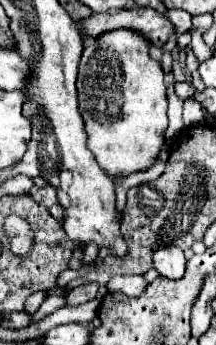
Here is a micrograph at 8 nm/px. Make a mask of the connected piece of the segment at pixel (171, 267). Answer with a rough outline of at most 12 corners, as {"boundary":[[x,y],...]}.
{"boundary":[[158,249],[154,267],[166,279],[182,279],[184,251]]}

